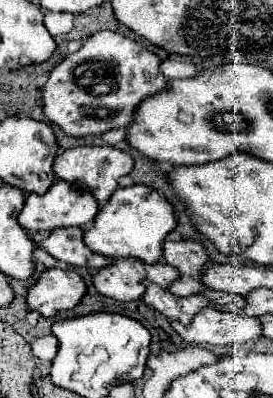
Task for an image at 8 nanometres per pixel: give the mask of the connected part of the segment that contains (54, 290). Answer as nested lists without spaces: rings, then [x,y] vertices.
[[[50,268],[28,290],[28,306],[30,310],[36,310],[42,316],[50,318],[58,312],[72,310],[84,294],[86,284],[74,268]]]

